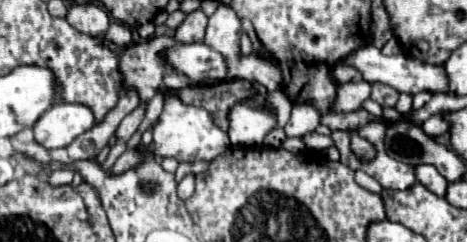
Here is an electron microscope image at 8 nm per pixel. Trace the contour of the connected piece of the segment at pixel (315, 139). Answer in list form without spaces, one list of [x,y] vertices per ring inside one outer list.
[[[314,131],[314,133],[304,135],[304,137],[302,137],[302,141],[304,141],[304,145],[306,145],[308,149],[316,149],[316,151],[322,151],[322,149],[328,149],[328,147],[332,147],[332,145],[334,145],[330,137],[320,135],[320,133],[316,133],[316,131]]]

